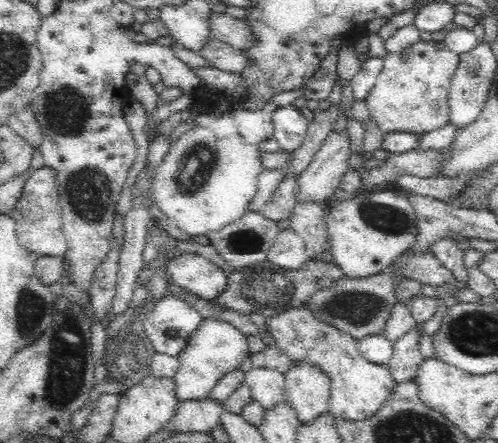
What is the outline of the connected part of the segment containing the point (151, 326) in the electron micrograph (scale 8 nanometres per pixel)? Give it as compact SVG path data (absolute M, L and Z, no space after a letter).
M166 297L156 303L143 327L156 352L179 357L203 320L203 314L186 300Z

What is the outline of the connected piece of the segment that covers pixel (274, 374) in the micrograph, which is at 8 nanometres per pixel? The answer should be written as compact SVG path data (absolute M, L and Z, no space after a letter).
M252 368L245 373L245 383L251 390L251 398L264 408L274 408L285 400L285 373L276 368Z

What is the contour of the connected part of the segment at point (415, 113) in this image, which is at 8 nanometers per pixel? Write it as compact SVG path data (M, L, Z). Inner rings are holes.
M420 40L410 47L404 48L400 53L387 53L382 59L382 70L378 72L365 98L373 121L382 130L388 133L419 132L425 134L442 128L450 122L449 88L455 70L458 68L459 56L446 47L445 42L424 42Z

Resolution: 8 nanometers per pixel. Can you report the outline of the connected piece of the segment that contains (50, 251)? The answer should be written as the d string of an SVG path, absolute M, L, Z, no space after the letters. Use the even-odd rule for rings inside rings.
M48 167L32 170L25 182L23 193L18 204L10 215L16 221L18 242L28 253L37 255L63 257L67 252L67 240L63 231L63 210L61 198L57 191L54 171Z

